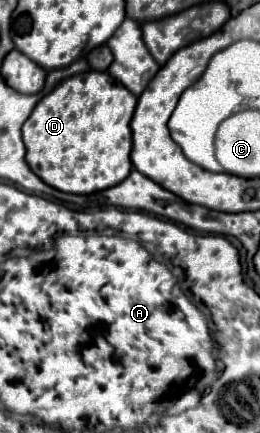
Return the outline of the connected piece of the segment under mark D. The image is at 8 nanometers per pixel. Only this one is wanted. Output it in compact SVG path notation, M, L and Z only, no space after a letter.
M89 70L85 74L71 76L63 80L51 94L41 98L27 122L23 124L23 142L27 148L27 162L31 170L43 178L55 190L69 194L95 194L123 182L133 164L129 160L131 152L131 116L135 112L137 98L121 86L109 72Z

